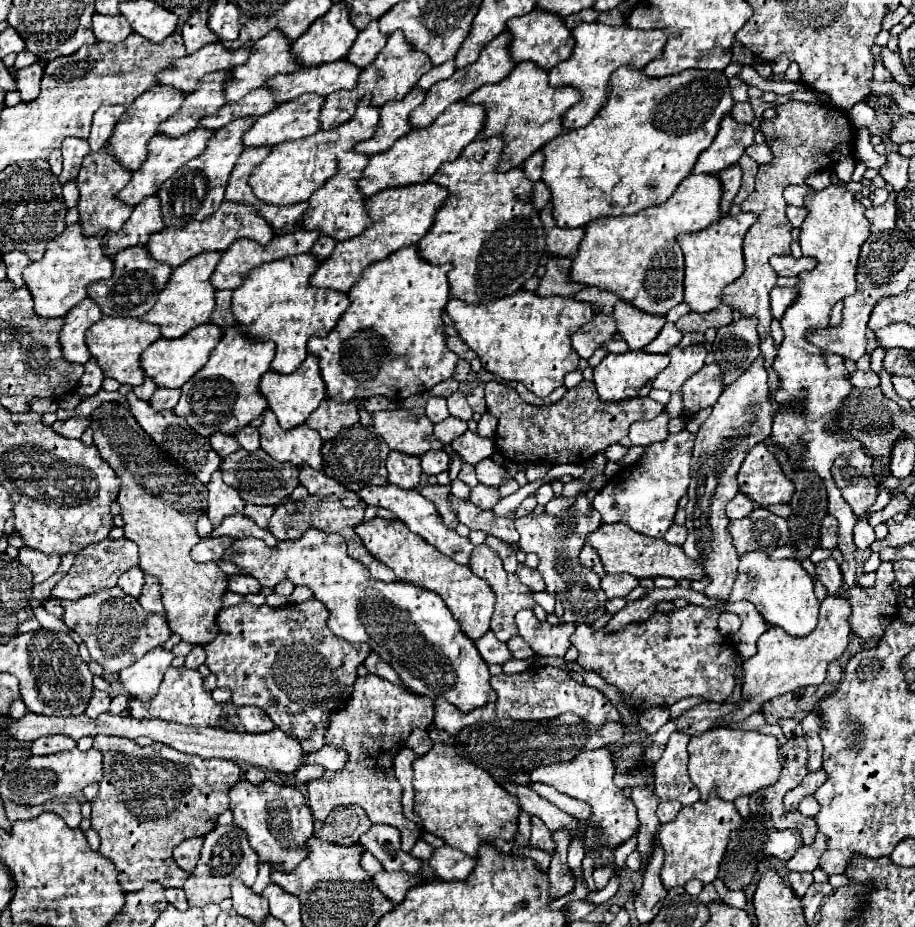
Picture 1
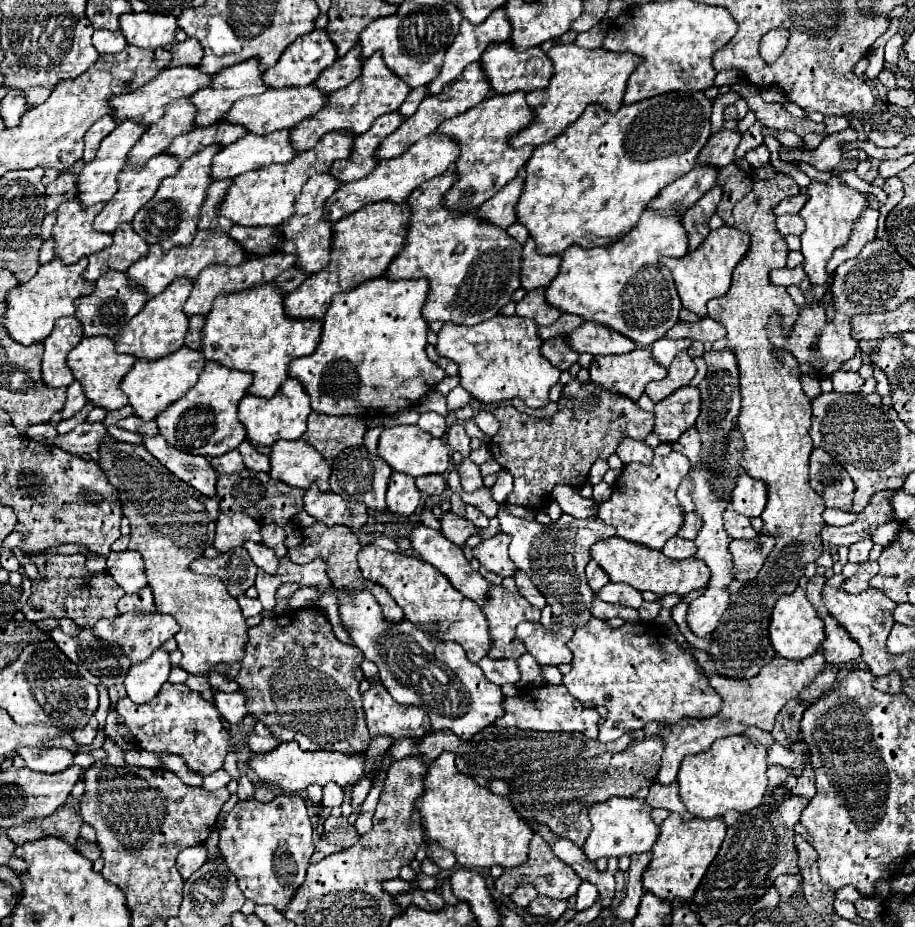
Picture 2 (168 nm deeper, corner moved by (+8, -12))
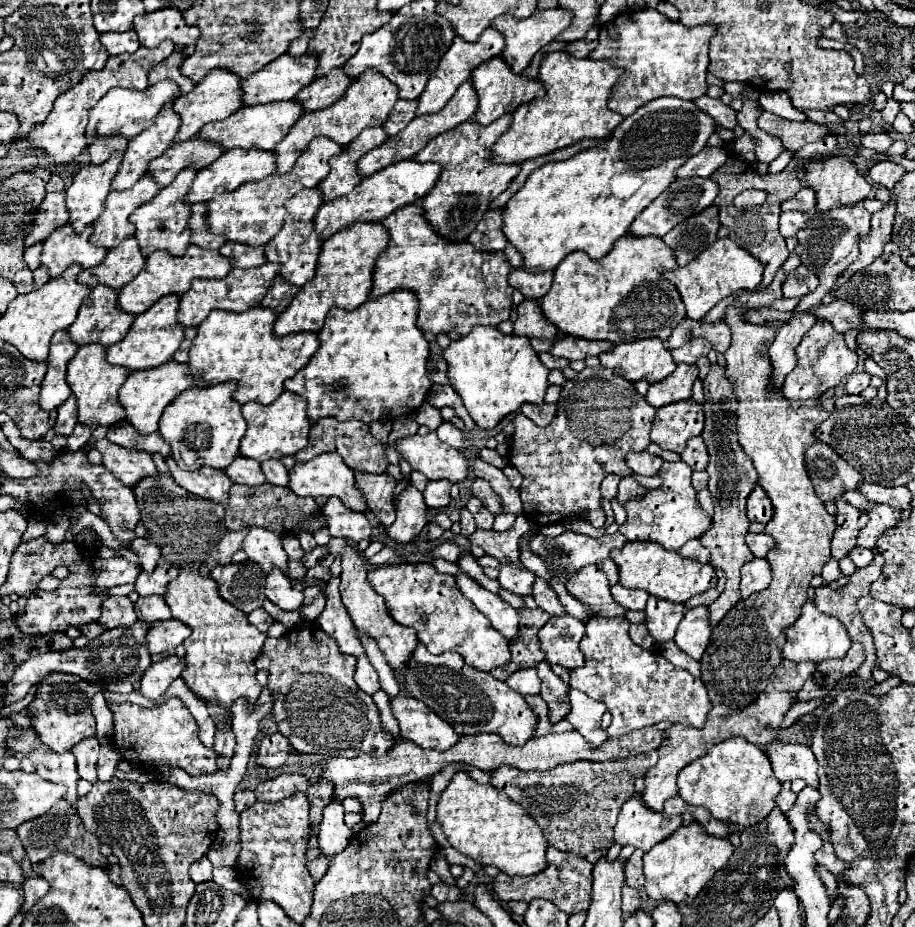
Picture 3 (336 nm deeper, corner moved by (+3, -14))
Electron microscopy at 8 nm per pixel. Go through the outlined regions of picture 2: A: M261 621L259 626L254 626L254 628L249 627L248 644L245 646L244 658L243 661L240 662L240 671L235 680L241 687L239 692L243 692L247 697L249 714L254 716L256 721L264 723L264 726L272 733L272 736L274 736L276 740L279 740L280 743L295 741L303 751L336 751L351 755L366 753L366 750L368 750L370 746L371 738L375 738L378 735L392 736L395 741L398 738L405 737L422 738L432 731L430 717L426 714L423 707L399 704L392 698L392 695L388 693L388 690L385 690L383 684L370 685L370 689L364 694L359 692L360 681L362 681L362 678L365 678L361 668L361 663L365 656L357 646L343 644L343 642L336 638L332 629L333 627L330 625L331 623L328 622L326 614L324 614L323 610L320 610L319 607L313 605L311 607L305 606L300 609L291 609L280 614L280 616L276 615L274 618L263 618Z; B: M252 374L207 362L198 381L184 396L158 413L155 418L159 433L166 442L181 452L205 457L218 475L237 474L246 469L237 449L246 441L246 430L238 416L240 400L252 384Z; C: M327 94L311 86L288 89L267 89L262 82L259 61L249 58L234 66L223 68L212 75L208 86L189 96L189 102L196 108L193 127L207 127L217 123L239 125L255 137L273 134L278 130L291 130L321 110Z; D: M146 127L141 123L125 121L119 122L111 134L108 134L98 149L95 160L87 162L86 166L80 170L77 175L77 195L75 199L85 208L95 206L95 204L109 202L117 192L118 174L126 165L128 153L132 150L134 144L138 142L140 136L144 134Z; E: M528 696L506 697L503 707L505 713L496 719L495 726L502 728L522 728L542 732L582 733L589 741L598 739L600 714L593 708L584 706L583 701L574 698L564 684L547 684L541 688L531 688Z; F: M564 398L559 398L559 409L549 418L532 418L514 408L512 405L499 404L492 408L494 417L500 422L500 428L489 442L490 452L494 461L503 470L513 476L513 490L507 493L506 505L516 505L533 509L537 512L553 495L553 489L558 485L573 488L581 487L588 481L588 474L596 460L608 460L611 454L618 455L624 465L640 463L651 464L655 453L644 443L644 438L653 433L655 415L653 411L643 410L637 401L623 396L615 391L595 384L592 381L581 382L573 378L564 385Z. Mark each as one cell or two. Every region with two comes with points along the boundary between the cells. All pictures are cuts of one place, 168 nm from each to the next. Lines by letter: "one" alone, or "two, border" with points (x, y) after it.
A: two, border (363, 694), (361, 699), (365, 726), (371, 737)
B: two, border (236, 449), (230, 449), (209, 459)
C: two, border (266, 90), (255, 95), (246, 95), (237, 99), (219, 118), (219, 122)
D: one
E: one
F: two, border (642, 441), (626, 437), (615, 448), (615, 451)

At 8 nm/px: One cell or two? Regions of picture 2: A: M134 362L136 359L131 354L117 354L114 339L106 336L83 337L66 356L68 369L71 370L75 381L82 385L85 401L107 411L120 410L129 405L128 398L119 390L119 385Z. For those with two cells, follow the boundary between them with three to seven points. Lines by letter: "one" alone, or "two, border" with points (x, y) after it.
A: one

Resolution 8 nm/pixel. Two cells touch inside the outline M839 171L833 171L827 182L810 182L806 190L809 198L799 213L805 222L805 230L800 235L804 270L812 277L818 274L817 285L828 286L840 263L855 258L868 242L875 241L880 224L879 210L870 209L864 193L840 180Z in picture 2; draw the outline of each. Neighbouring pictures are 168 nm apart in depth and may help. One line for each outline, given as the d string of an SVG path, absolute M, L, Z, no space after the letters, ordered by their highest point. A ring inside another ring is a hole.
M833 171L832 177L827 182L818 182L818 180L810 182L810 186L806 190L809 198L799 213L805 222L805 230L800 235L801 252L804 255L804 270L812 277L815 277L814 274L818 274L818 280L815 278L817 285L828 286L830 284L833 275L827 271L828 260L832 258L836 248L848 242L854 222L868 207L864 193L848 187L845 182L840 180L839 171Z
M866 207L861 216L854 222L852 234L850 234L848 242L836 248L836 251L832 254L832 258L828 260L828 273L831 273L831 275L835 274L835 270L840 263L855 258L868 242L875 241L877 225L879 224L879 210Z

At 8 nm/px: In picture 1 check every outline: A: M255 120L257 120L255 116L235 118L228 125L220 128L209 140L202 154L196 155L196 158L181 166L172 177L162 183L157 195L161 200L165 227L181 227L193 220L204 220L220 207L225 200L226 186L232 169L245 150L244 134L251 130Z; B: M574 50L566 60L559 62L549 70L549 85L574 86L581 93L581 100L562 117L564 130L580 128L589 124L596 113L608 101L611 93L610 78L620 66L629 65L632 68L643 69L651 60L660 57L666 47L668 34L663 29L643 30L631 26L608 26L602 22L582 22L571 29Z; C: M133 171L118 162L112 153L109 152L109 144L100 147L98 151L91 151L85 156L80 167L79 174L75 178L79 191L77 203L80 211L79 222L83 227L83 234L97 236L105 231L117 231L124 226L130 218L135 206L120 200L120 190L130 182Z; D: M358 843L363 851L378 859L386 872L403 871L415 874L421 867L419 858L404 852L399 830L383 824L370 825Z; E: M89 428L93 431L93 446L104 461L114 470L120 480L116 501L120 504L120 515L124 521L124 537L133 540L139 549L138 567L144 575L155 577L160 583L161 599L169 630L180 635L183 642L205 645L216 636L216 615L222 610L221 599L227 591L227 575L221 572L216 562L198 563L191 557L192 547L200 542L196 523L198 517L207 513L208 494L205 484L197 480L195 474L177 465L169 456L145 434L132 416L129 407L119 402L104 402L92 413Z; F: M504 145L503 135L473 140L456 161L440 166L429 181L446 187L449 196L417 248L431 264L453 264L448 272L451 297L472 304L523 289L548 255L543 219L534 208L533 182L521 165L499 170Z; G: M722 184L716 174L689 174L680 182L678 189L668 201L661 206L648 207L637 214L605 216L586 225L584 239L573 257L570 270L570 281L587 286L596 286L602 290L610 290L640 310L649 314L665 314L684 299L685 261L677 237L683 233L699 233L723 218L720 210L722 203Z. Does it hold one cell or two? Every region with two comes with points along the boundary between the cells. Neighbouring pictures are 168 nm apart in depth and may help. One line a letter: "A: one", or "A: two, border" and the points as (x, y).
A: one
B: one
C: one
D: one
E: one
F: one
G: one

